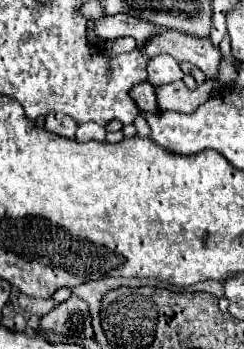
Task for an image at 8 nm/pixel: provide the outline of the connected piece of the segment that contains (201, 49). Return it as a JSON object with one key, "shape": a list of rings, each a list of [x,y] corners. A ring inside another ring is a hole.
{"shape":[[[164,29],[162,33],[152,35],[144,45],[142,53],[152,59],[160,53],[172,55],[178,63],[188,61],[202,69],[206,77],[218,77],[218,63],[220,63],[220,51],[218,47],[212,45],[210,39],[198,39],[198,37],[188,37],[184,33]]]}

